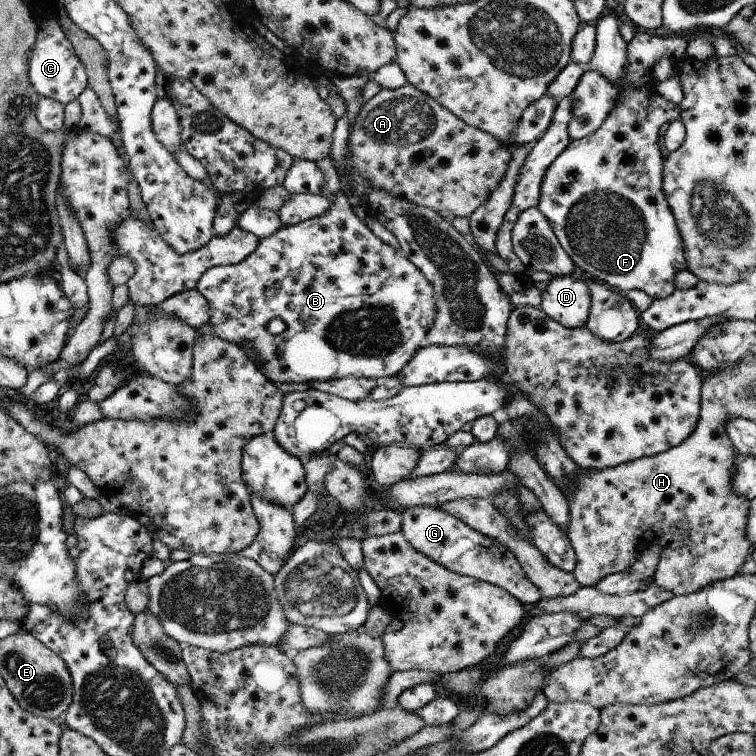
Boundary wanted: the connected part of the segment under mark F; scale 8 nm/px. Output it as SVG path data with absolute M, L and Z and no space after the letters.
M608 14L594 24L594 56L586 66L586 69L598 72L620 90L616 106L594 134L580 140L571 140L552 162L544 180L541 181L540 202L537 207L551 223L558 242L572 259L579 274L594 281L602 280L608 287L624 294L628 294L632 289L642 290L656 300L670 296L675 291L676 274L680 270L688 269L678 224L662 194L664 160L658 146L660 128L663 124L680 120L682 106L666 102L653 88L636 88L628 84L627 42L619 31L621 23L614 14Z

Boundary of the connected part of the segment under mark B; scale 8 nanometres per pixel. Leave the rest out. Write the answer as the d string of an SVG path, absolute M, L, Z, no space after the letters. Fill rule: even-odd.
M326 156L324 160L317 161L318 168L322 170L326 182L322 184L322 196L325 196L332 202L330 210L322 216L311 218L296 224L294 226L283 226L268 238L261 238L258 248L253 252L249 258L242 260L241 263L230 265L220 265L206 271L200 282L195 288L208 300L210 304L210 320L206 322L206 326L210 328L208 334L232 342L238 348L242 348L257 365L261 368L262 374L270 380L270 382L277 383L306 383L310 382L328 382L329 380L336 380L339 378L346 378L353 376L356 378L377 379L381 381L384 377L391 377L404 366L408 364L410 358L418 352L418 350L426 345L426 334L430 330L430 326L434 324L436 318L436 298L434 298L434 288L430 286L430 282L426 280L426 276L406 258L406 255L400 250L394 250L392 246L384 244L368 227L364 224L358 213L353 209L354 207L348 203L348 197L344 196L342 188L340 188L340 176L338 170L334 166L333 160ZM274 318L280 318L285 324L285 329L282 334L273 335L266 330L266 324Z

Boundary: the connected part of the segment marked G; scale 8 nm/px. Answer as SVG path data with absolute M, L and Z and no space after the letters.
M437 506L413 507L401 510L401 514L403 519L400 531L404 538L410 542L412 548L422 552L440 566L462 576L495 584L507 590L524 605L537 604L542 599L540 590L532 584L516 556L506 546L470 528L462 520L454 518L452 514L444 512Z

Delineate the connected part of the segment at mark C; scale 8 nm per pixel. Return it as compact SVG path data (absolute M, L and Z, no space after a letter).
M44 16L39 25L38 44L34 44L34 52L30 52L30 82L41 97L52 98L66 105L76 100L87 87L86 68L57 20Z

